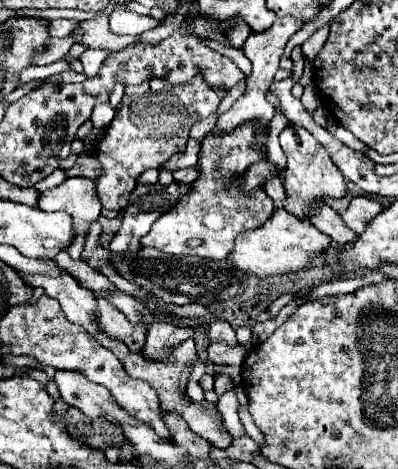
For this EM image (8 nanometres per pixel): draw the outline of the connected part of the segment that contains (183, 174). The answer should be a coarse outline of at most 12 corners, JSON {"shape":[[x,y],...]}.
{"shape":[[179,169],[173,177],[179,183],[191,183],[199,177],[199,171]]}

